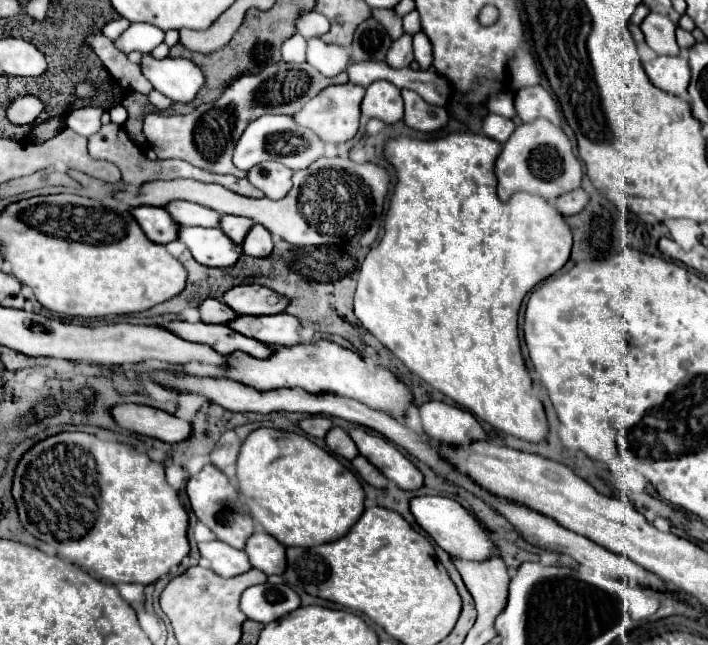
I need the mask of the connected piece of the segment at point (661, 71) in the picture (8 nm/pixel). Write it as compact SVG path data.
M656 56L644 64L644 70L658 88L676 96L686 94L690 68L684 56Z

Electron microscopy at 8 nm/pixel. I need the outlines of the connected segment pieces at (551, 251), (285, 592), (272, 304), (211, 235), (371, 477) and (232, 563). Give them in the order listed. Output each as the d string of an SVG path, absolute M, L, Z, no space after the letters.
M448 132L438 138L430 140L418 140L410 136L396 136L386 140L384 144L384 158L388 164L396 170L396 186L390 196L386 220L384 220L384 234L380 242L376 242L370 252L366 254L358 288L354 294L354 314L362 322L362 326L372 332L390 352L394 352L410 372L418 374L422 380L426 380L432 388L440 390L448 398L452 398L462 408L468 408L472 414L476 414L478 420L490 422L494 428L508 432L516 438L528 440L528 442L540 442L544 440L548 432L546 414L542 408L542 402L532 394L532 378L526 372L522 352L520 352L520 340L518 340L518 310L524 300L524 296L542 280L556 274L570 258L572 250L572 232L564 220L564 216L556 210L556 206L550 200L544 200L542 196L534 196L528 192L514 192L510 200L502 202L496 194L496 174L494 174L494 162L498 152L502 150L502 144L496 140L490 140L484 134L474 132Z
M258 584L244 590L240 610L256 622L268 624L300 606L298 594L286 584Z
M258 284L234 286L222 296L222 302L241 315L252 316L280 314L288 306L284 296Z
M180 226L178 240L192 252L194 260L204 266L232 266L240 256L234 252L234 242L226 240L220 228Z
M356 456L356 458L352 460L352 466L356 468L356 472L360 474L360 478L362 478L364 482L368 482L368 484L372 484L372 486L376 486L376 488L384 488L384 486L388 484L388 480L386 480L364 456Z
M220 540L198 544L198 548L200 548L202 558L206 558L210 562L210 568L224 578L244 574L252 568L244 550L236 550L236 548L224 544Z

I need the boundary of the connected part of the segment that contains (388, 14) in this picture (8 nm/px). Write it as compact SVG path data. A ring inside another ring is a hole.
M372 10L372 18L378 20L386 32L390 32L390 38L396 40L398 34L402 34L402 18L394 10Z

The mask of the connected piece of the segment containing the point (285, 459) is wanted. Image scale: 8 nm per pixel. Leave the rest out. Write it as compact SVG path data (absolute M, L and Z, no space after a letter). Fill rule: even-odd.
M274 428L254 430L240 448L238 482L250 516L284 546L310 548L324 542L340 540L364 512L364 490L358 478L334 456L310 442L306 436L292 432L286 434Z

